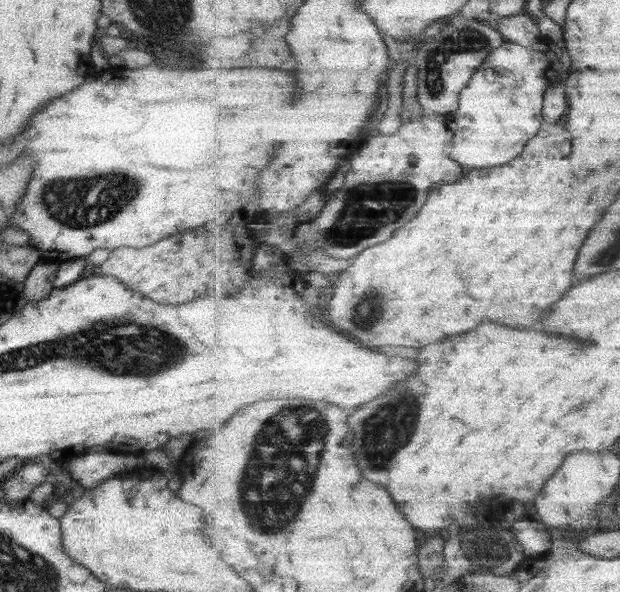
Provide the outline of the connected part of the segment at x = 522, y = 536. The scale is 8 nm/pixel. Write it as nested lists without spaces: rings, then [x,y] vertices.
[[[527,516],[512,523],[510,529],[523,546],[526,561],[540,559],[552,550],[554,533],[544,523]]]

